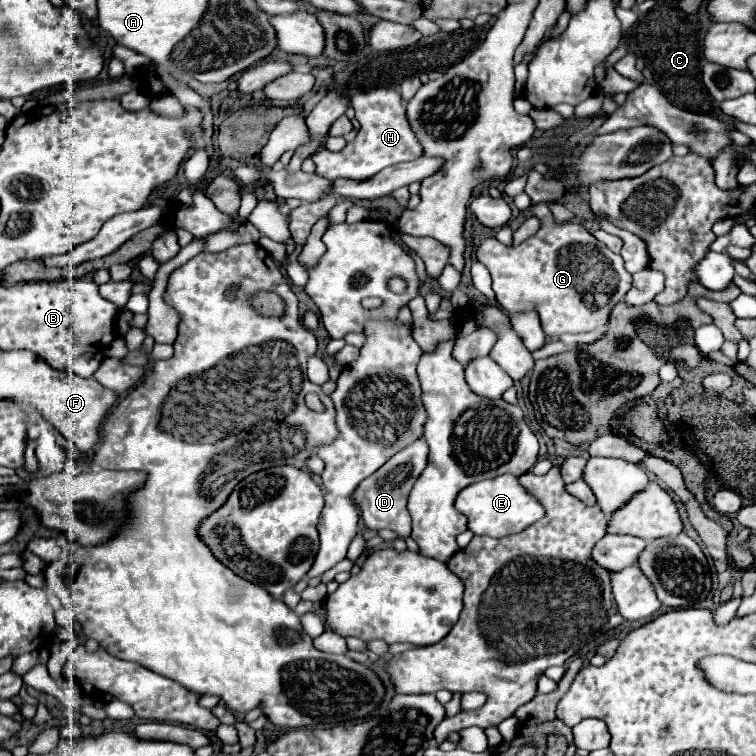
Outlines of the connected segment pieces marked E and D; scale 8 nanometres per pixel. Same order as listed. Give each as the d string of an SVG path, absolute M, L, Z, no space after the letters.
M510 473L468 485L458 493L454 505L462 515L470 519L470 531L474 531L474 535L506 537L524 531L528 525L544 517L544 507L532 495L528 495L518 483L518 477Z
M420 439L408 445L406 449L398 451L392 459L388 459L388 463L384 463L384 467L380 467L380 471L372 473L368 479L364 479L364 483L360 483L360 487L356 487L354 503L360 509L360 517L368 529L374 531L392 529L398 537L404 539L410 535L412 529L410 529L410 515L406 509L406 501L416 479L426 467L426 457L428 457L428 445L424 439Z

